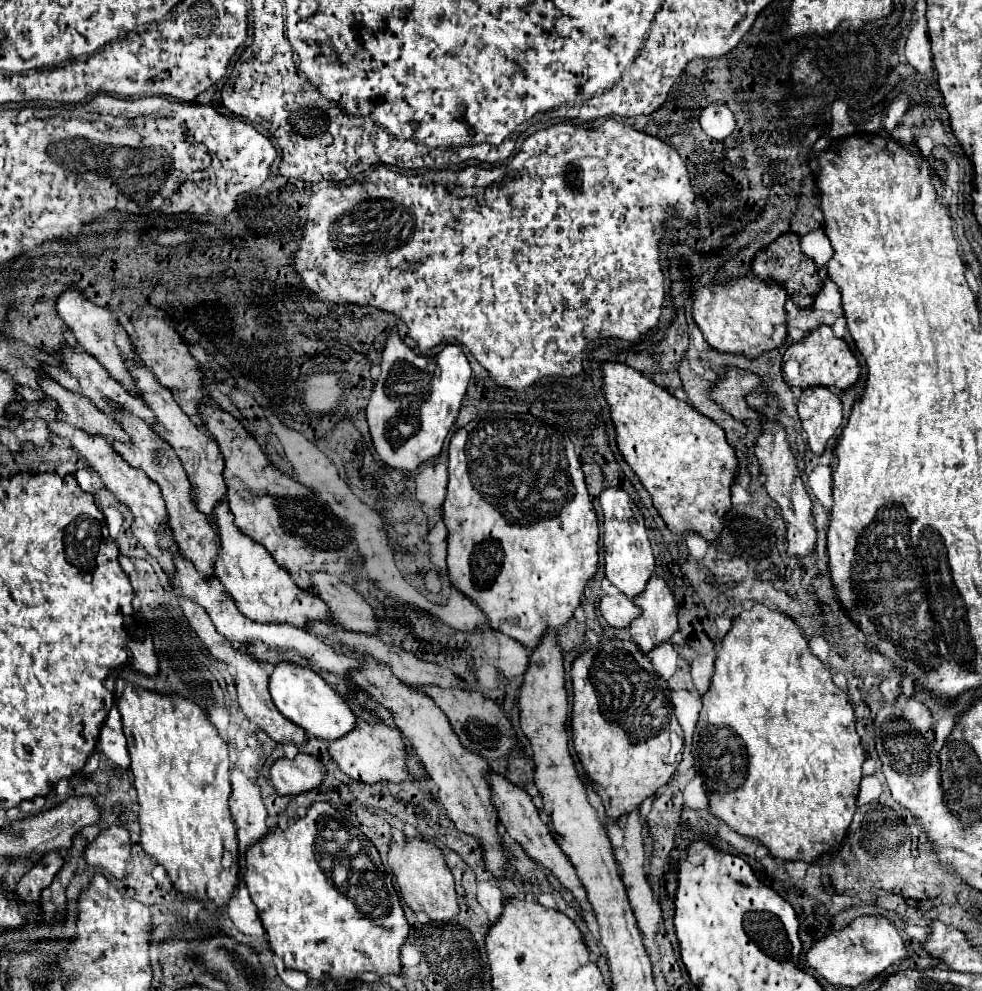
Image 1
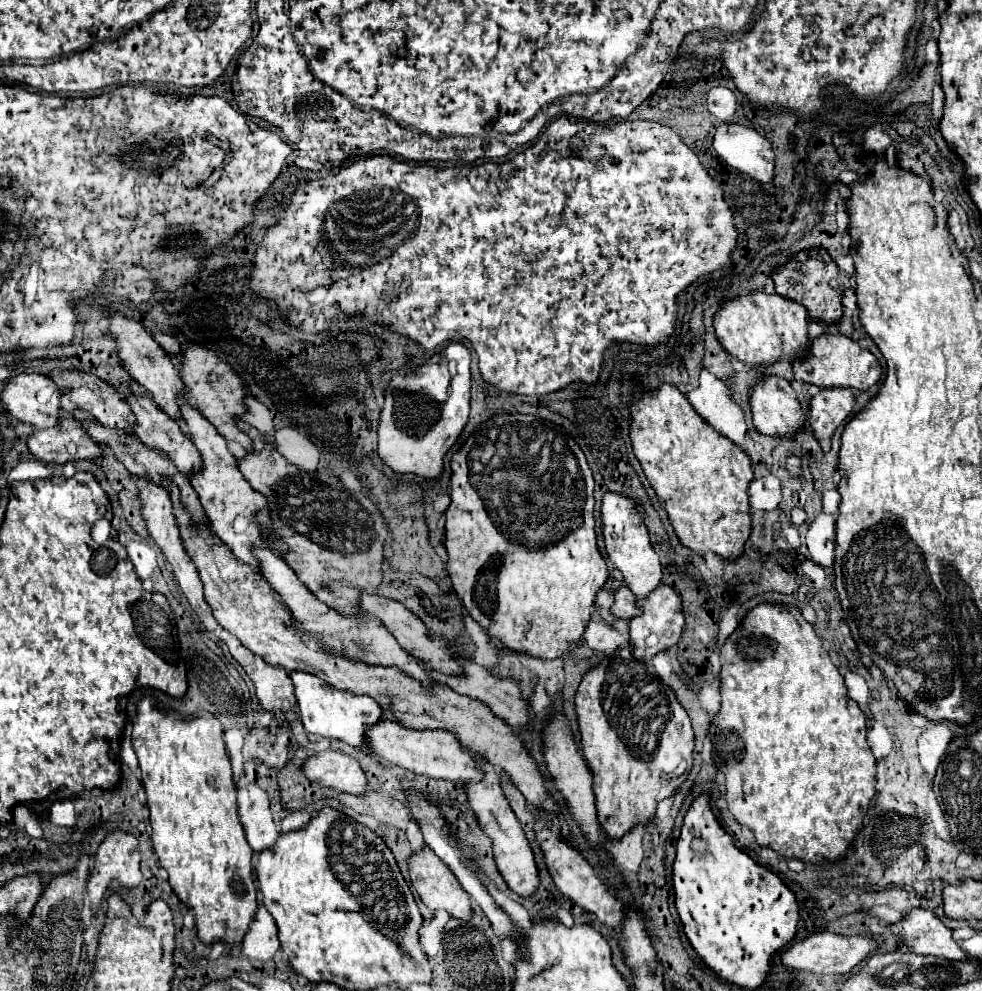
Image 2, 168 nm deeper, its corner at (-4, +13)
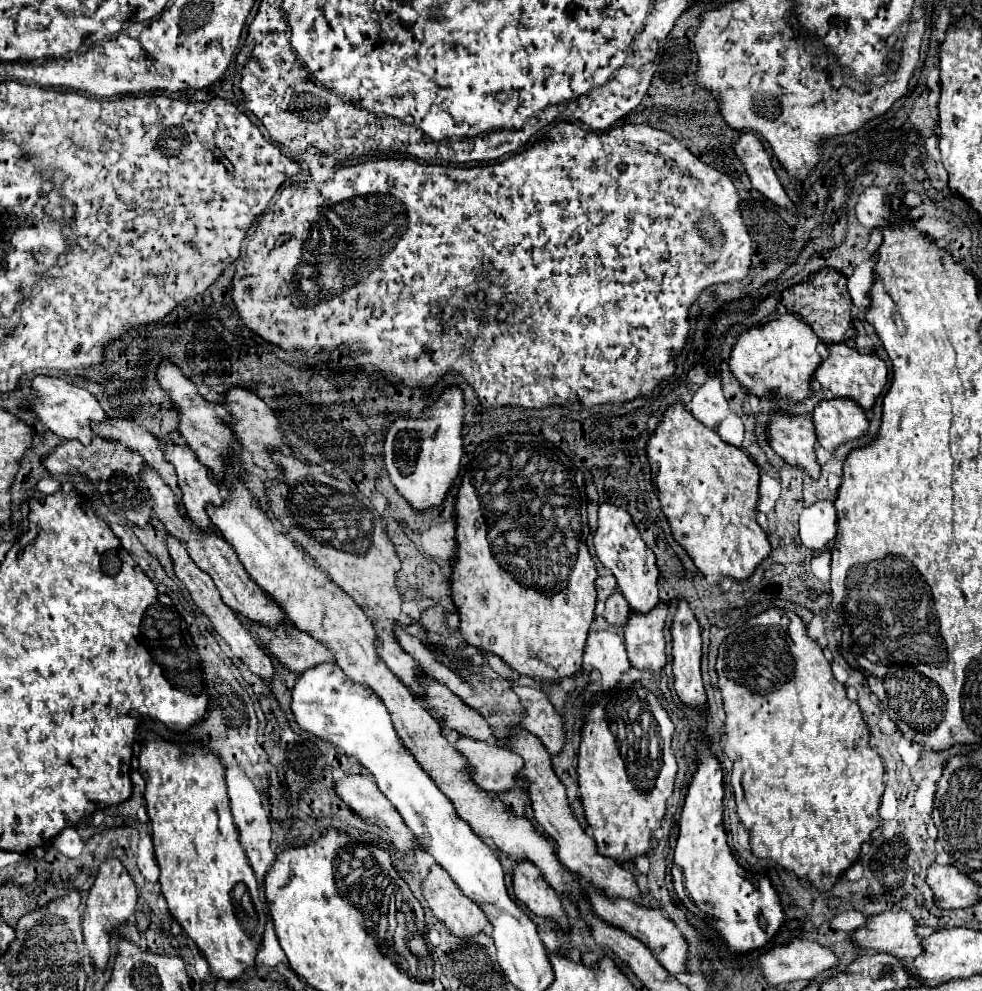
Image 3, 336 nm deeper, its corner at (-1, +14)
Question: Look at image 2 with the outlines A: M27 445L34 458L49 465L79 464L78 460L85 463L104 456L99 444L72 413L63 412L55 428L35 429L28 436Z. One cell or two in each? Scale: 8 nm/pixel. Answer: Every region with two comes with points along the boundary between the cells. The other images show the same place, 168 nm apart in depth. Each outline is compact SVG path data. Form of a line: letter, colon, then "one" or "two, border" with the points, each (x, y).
A: one

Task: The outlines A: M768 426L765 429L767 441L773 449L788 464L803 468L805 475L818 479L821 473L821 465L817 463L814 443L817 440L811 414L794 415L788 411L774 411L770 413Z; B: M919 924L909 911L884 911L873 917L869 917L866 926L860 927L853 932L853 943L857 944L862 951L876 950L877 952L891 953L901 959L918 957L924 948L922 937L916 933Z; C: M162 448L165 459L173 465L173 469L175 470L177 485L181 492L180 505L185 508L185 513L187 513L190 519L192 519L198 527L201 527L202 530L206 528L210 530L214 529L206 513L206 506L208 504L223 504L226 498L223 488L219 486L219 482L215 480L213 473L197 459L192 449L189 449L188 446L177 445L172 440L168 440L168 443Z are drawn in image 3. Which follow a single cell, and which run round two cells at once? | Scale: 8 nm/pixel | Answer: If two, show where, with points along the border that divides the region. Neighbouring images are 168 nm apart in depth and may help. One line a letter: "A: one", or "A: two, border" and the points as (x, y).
A: one
B: one
C: one

